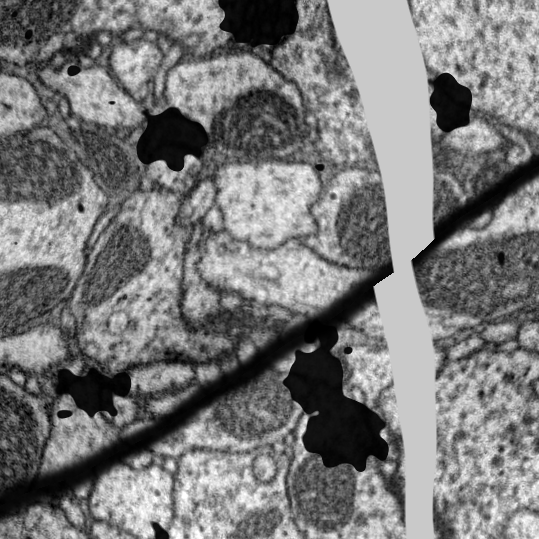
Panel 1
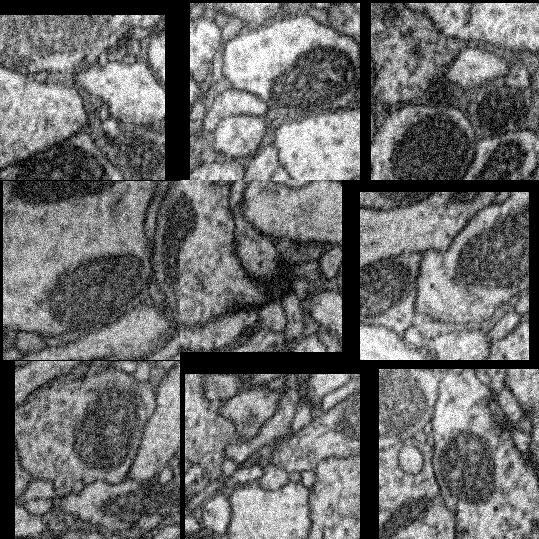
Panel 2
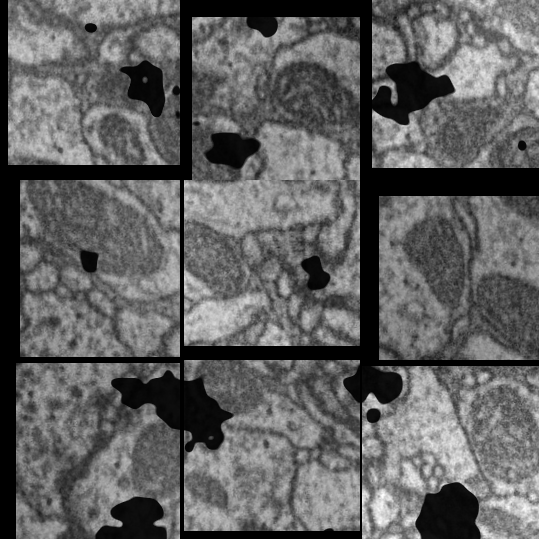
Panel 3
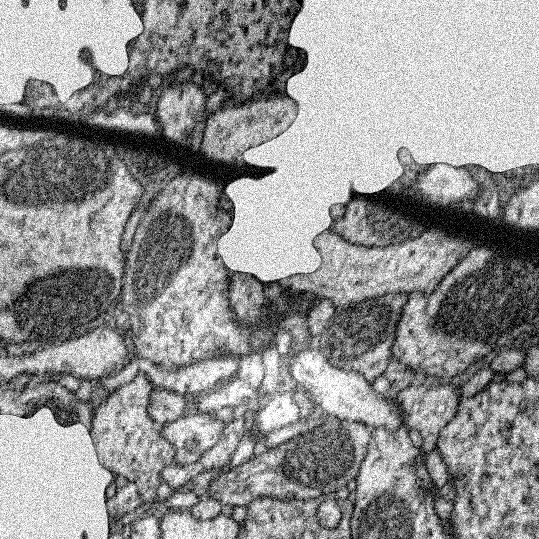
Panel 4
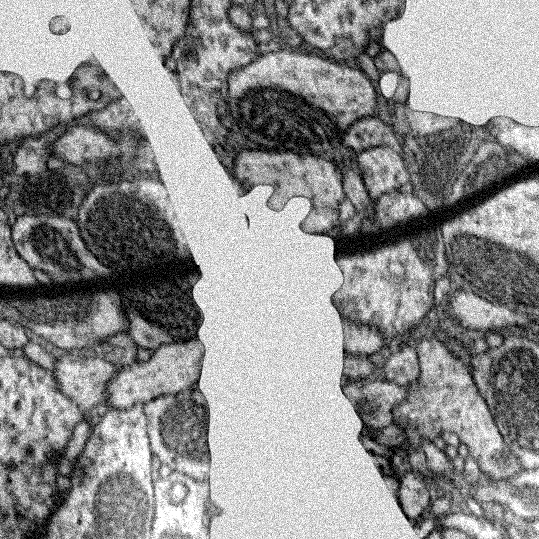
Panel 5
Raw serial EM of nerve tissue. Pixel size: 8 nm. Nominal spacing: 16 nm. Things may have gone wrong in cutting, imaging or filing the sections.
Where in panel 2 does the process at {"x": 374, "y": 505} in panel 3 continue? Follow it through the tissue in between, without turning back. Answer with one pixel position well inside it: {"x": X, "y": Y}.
{"x": 215, "y": 513}

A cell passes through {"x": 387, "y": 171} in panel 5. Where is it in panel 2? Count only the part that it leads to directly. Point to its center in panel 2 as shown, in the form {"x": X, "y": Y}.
{"x": 238, "y": 135}

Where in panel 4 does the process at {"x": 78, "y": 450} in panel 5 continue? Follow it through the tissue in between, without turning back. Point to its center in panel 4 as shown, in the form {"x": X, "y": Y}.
{"x": 434, "y": 468}

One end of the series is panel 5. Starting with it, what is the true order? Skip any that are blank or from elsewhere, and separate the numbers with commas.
5, 3, 1, 4, 2

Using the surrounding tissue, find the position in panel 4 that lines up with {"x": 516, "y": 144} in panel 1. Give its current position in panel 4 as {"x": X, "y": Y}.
{"x": 484, "y": 189}

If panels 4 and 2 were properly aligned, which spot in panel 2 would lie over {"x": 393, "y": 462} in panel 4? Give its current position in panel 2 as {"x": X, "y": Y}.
{"x": 466, "y": 402}

